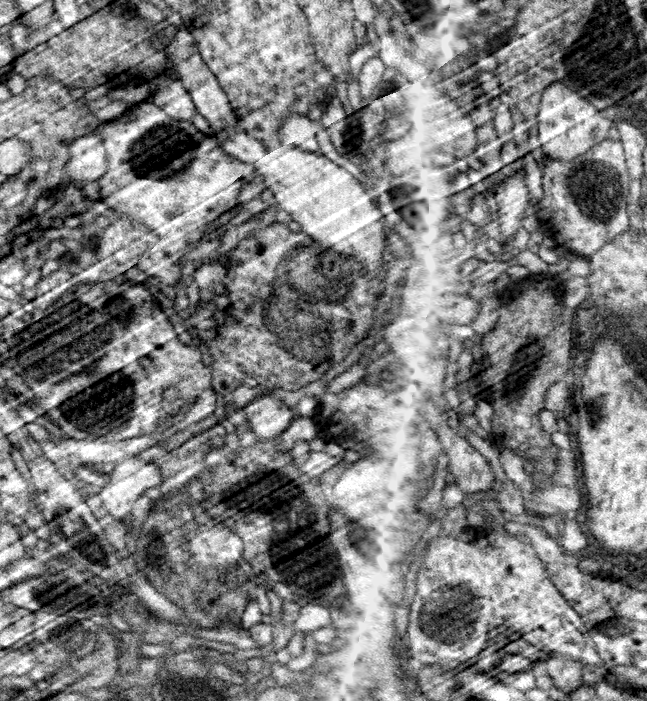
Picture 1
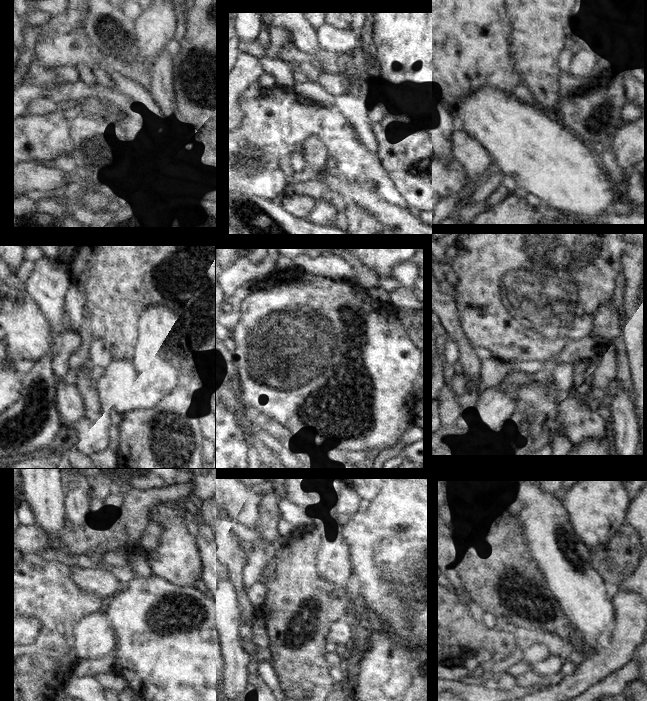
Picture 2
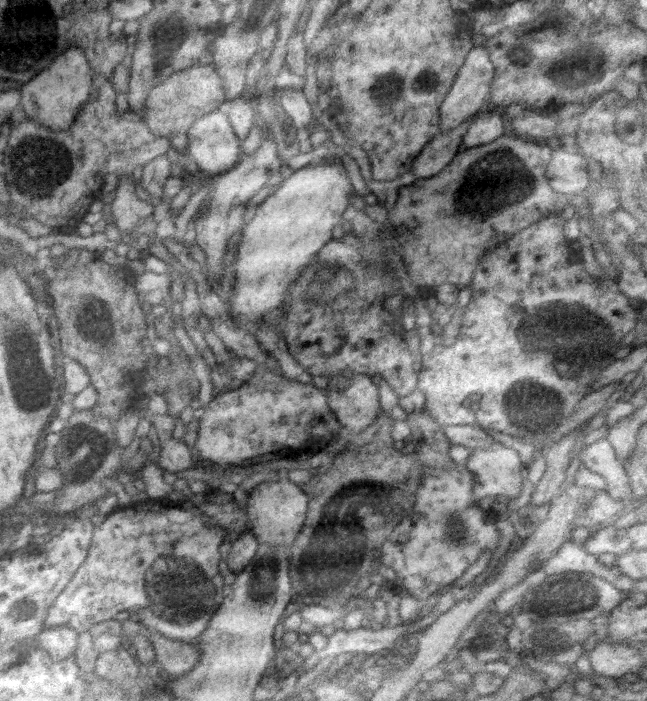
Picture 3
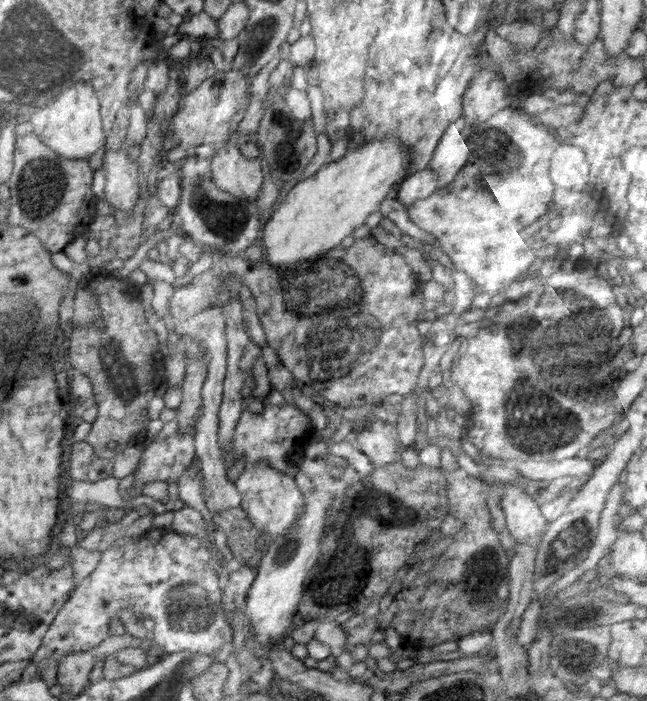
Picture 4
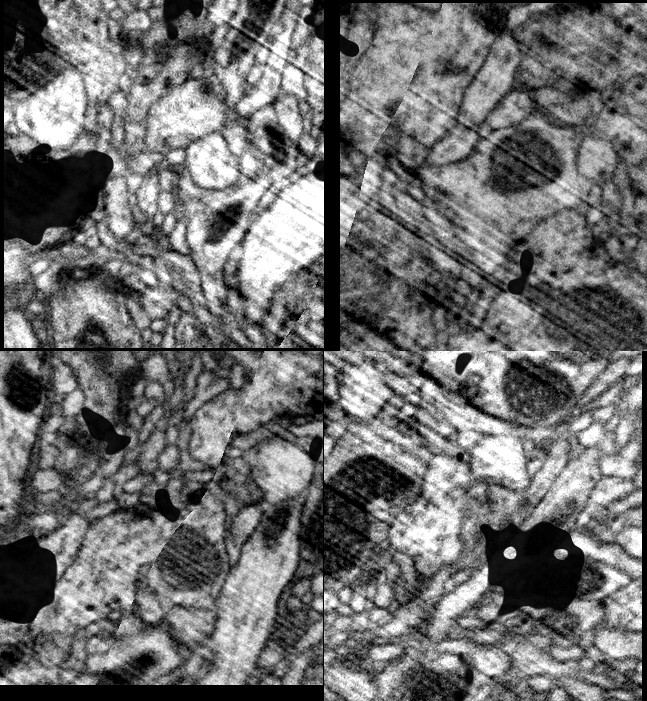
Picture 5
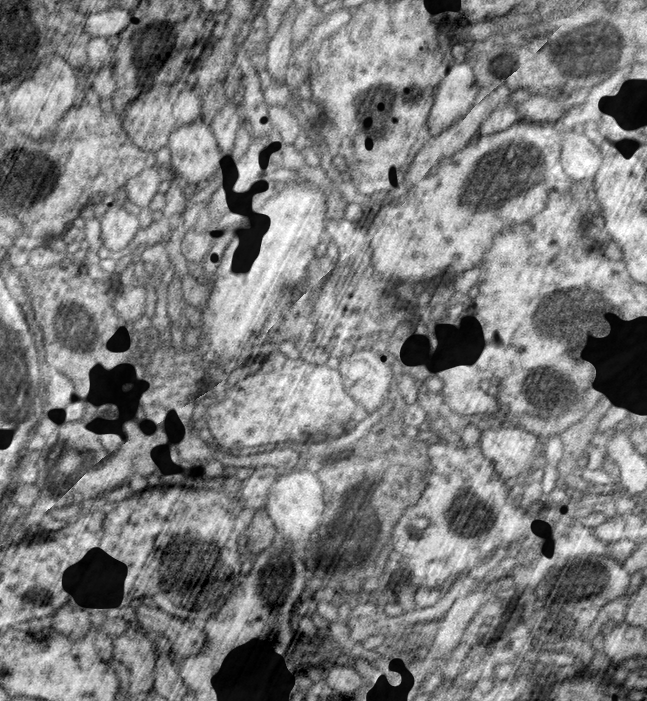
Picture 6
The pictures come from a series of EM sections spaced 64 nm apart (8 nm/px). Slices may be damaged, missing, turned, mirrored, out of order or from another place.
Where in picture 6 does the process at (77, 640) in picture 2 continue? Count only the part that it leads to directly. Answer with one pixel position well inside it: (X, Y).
(582, 158)

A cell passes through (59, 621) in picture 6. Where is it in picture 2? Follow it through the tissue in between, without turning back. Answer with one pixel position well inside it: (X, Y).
(362, 227)

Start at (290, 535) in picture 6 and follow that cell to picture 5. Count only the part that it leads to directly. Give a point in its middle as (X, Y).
(282, 469)

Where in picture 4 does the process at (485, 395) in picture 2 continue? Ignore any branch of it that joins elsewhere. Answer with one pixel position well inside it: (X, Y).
(380, 443)

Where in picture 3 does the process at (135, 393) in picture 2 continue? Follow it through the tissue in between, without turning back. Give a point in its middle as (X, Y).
(54, 99)

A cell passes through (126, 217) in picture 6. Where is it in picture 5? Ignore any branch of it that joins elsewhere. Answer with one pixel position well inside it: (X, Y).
(118, 218)

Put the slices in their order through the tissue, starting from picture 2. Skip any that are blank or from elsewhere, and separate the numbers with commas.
2, 4, 1, 5, 3, 6

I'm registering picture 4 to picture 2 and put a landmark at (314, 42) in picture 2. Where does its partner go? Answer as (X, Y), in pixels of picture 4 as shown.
(124, 494)

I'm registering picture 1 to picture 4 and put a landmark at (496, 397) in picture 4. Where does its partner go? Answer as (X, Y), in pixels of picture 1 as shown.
(145, 380)

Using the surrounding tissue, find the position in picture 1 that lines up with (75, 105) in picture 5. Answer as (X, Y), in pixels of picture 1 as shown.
(550, 110)

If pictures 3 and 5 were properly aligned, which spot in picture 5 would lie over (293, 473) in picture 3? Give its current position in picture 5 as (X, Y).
(300, 439)

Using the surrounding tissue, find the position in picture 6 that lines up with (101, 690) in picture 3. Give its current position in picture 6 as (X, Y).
(117, 676)

